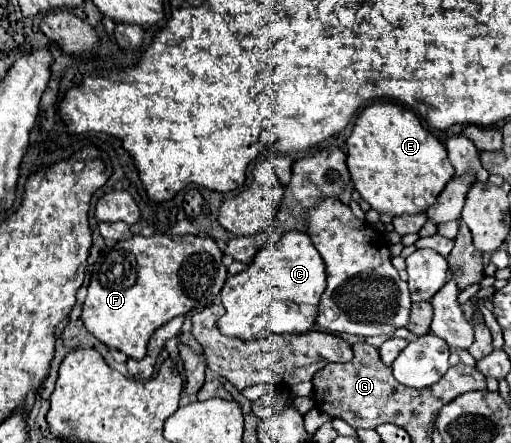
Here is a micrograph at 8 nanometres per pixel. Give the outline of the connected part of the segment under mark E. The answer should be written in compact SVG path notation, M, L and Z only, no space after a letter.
M373 102L357 116L353 132L347 138L347 168L361 198L367 200L373 210L389 212L391 216L427 212L455 174L451 162L447 160L445 146L421 126L419 118L409 108L395 102Z

